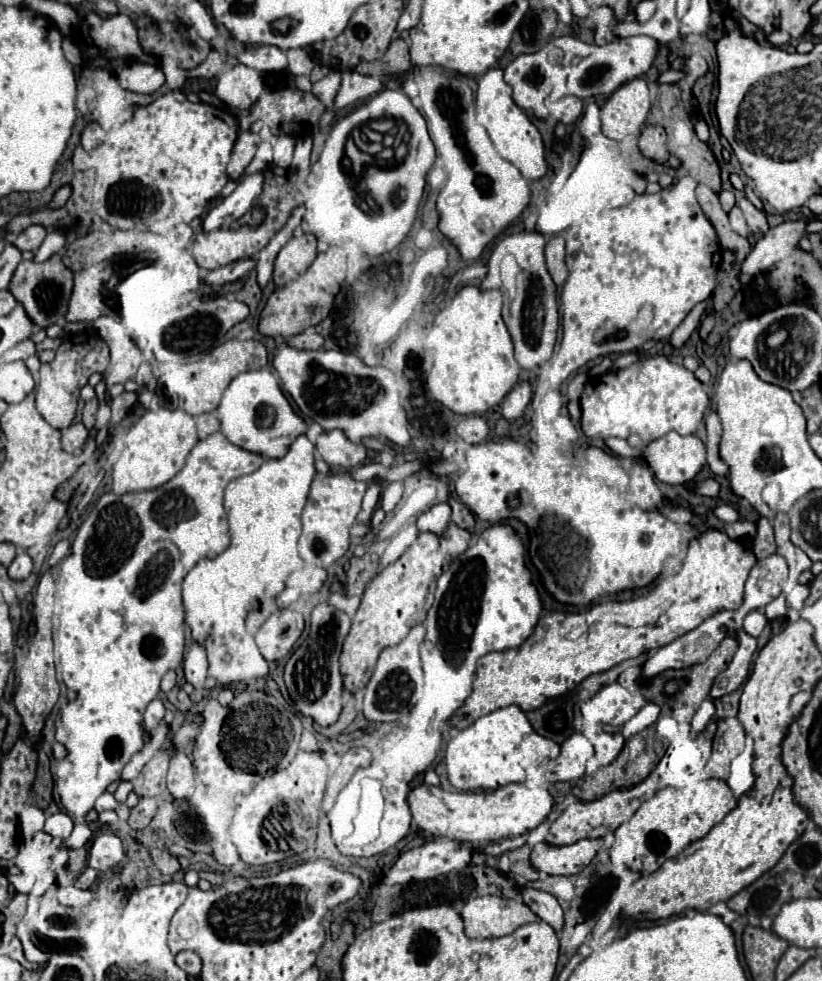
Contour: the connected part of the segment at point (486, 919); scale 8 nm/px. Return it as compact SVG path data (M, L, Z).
M480 896L464 904L460 912L468 938L498 938L512 934L518 926L538 920L538 916L518 900L502 896Z

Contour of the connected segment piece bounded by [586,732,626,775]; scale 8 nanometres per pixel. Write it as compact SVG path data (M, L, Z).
M602 732L592 740L594 746L594 756L589 764L586 764L586 774L590 775L596 772L604 764L610 764L616 760L620 750L624 748L624 736L620 732Z

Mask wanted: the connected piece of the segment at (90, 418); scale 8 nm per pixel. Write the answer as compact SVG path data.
M92 398L92 400L88 400L88 402L84 404L82 422L84 422L84 426L86 426L88 430L94 428L94 414L96 414L96 408L98 408L98 400L96 400L96 398Z

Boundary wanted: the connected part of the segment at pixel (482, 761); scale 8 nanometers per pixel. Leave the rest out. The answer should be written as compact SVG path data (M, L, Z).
M506 706L494 710L482 718L478 718L472 726L460 730L446 746L444 764L448 772L448 780L458 790L478 790L488 788L496 790L510 782L522 782L524 774L518 770L518 764L526 756L534 756L538 760L552 760L560 752L560 746L536 734L528 716L518 706Z

